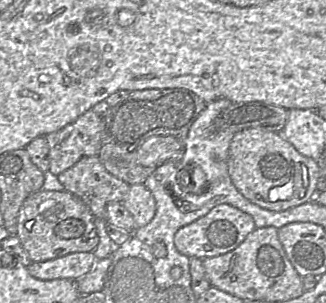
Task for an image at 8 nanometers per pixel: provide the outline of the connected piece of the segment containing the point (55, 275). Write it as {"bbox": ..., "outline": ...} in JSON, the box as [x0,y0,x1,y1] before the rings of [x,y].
{"bbox":[27,252,96,280],"outline":[[[93,252],[71,253],[49,261],[31,263],[27,271],[39,280],[78,280],[94,267],[96,261]]]}

